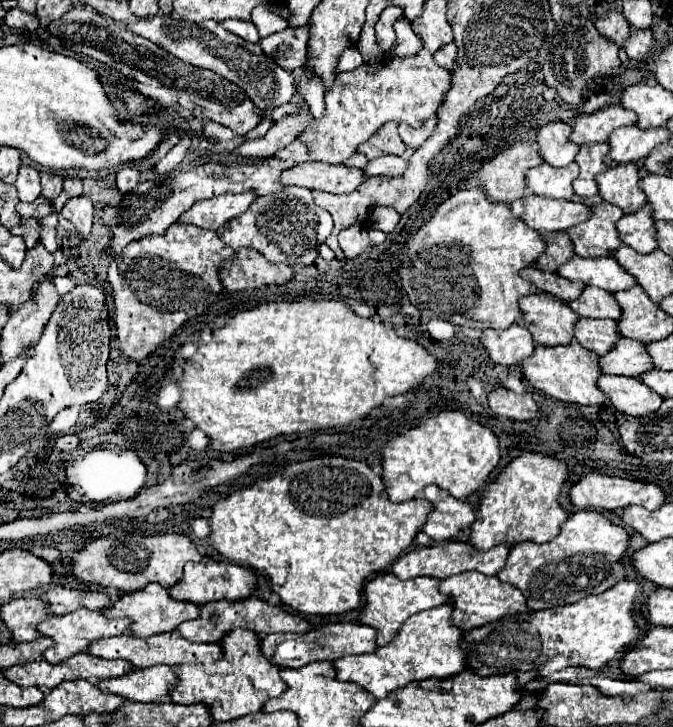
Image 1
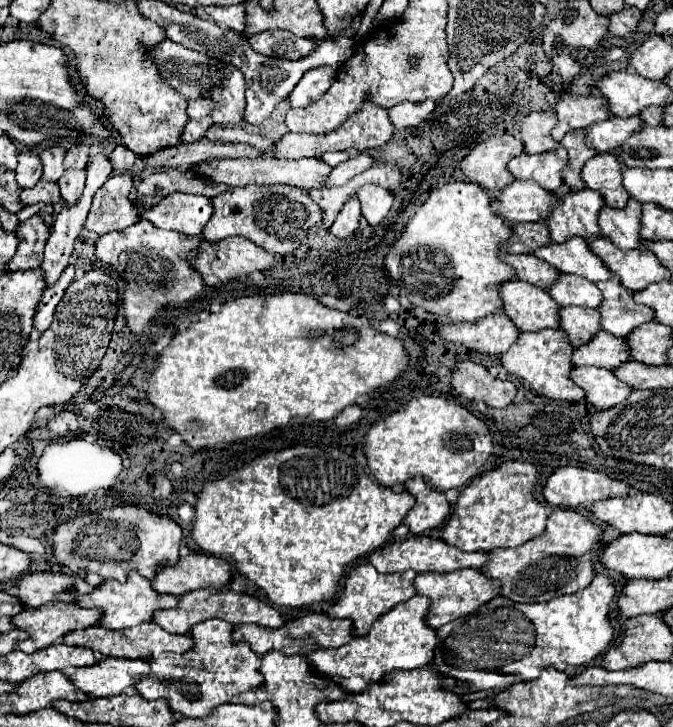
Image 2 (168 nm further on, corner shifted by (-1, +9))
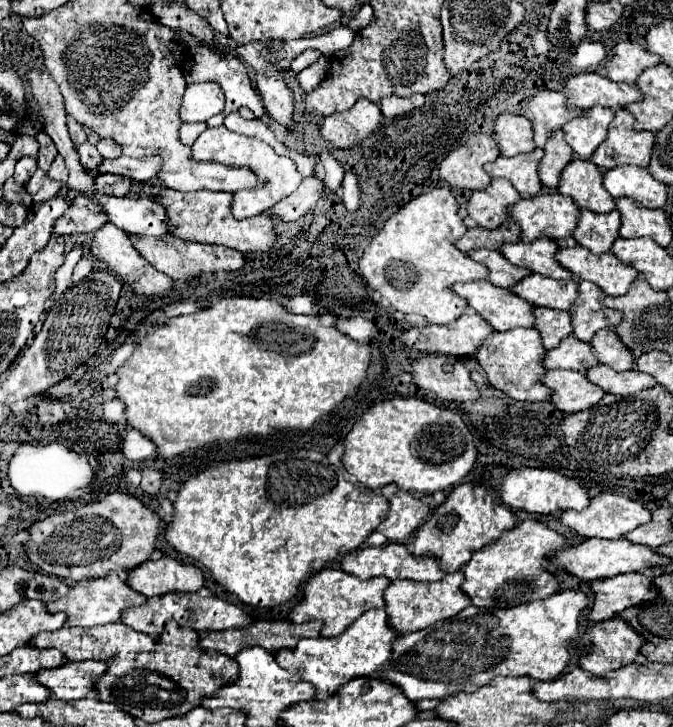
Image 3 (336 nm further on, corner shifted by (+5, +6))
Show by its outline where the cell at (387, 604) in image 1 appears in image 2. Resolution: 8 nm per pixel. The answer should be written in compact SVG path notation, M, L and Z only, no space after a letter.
M359 564L349 572L345 590L335 600L335 604L327 610L327 614L333 618L351 618L353 626L355 626L355 634L367 636L369 628L373 626L373 622L377 618L381 618L391 608L395 608L397 604L401 604L417 594L415 592L415 576L417 576L417 572L411 572L411 570L401 572L401 574L381 574L371 564Z

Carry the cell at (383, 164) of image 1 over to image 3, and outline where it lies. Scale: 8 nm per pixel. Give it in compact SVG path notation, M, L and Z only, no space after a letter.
M307 177L301 181L301 185L293 195L281 199L265 213L271 215L273 221L295 221L315 207L315 203L321 197L321 191L323 191L323 181L317 177Z

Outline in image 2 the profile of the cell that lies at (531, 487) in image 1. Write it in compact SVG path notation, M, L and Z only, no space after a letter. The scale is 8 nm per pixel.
M507 460L501 466L473 478L461 492L451 518L443 526L441 538L465 552L489 552L495 548L521 546L535 536L541 536L551 508L535 494L537 478L539 466L521 460Z

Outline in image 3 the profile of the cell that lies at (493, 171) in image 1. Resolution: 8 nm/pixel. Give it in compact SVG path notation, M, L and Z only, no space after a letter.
M477 135L465 141L461 147L453 149L439 163L439 175L451 187L459 187L463 191L477 191L481 187L487 187L491 181L483 165L497 157L497 141L491 135Z

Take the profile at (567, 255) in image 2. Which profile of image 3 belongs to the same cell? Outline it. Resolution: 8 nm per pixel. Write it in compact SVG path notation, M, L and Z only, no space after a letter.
M535 239L531 243L503 243L501 255L517 267L525 267L531 273L539 273L553 279L571 279L569 271L565 271L555 259L557 245L551 239Z

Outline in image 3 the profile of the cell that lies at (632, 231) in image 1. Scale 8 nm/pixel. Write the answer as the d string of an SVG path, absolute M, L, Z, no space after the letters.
M581 211L581 217L577 221L577 227L573 231L573 239L587 247L593 255L607 253L609 247L613 245L613 239L617 235L619 227L619 211L611 211L605 215L593 213L593 211Z

